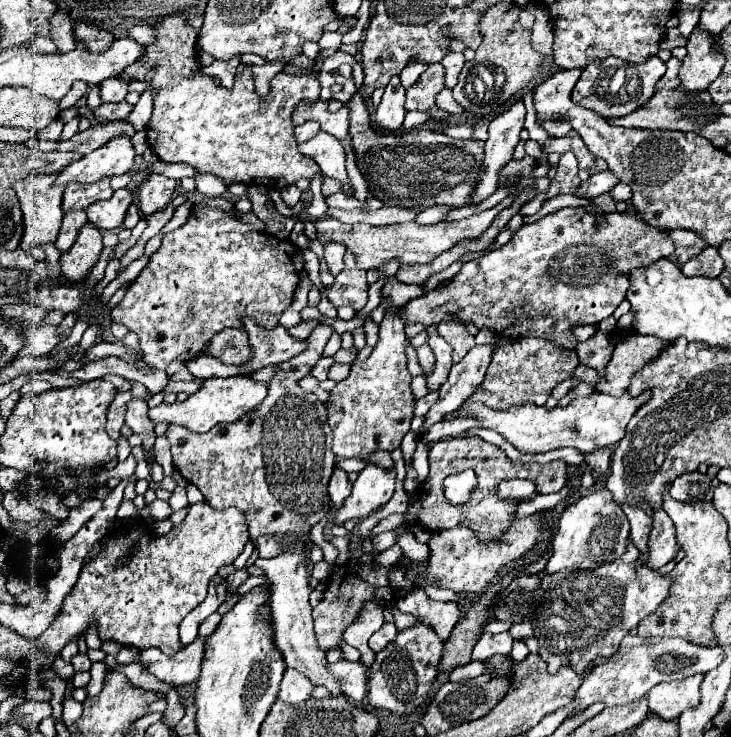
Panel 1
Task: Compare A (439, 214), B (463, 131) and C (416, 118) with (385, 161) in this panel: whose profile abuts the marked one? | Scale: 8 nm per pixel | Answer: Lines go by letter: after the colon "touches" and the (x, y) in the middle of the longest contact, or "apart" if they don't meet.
A: touches (440, 203)
B: touches (452, 137)
C: touches (416, 128)

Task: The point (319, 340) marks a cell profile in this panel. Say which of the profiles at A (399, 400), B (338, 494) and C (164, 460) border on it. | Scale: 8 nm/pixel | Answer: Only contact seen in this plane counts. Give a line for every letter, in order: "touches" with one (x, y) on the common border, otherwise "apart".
A: touches (332, 433)
B: touches (327, 486)
C: touches (170, 452)

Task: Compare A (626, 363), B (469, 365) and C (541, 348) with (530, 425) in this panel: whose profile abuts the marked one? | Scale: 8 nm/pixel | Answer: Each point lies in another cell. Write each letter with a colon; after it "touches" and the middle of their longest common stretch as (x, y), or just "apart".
A: touches (611, 394)
B: touches (433, 425)
C: touches (507, 406)

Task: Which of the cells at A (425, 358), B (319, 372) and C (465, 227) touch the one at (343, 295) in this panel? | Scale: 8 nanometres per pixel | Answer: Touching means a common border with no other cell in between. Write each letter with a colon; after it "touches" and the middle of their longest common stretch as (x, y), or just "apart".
A: apart
B: apart
C: touches (356, 259)

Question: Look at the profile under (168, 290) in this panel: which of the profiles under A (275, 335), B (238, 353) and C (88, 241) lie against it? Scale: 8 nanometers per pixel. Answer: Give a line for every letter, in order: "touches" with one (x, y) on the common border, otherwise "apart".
A: touches (256, 322)
B: touches (219, 332)
C: apart

